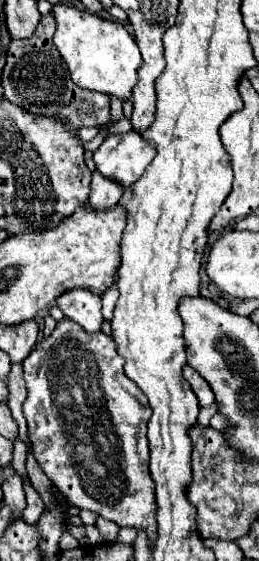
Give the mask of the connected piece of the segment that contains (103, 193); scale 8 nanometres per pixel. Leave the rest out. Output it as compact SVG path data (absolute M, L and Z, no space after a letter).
M94 172L94 178L92 178L92 192L90 192L90 208L92 210L110 210L112 206L118 204L122 196L122 188L120 184L114 184L112 180L100 176L100 172Z

